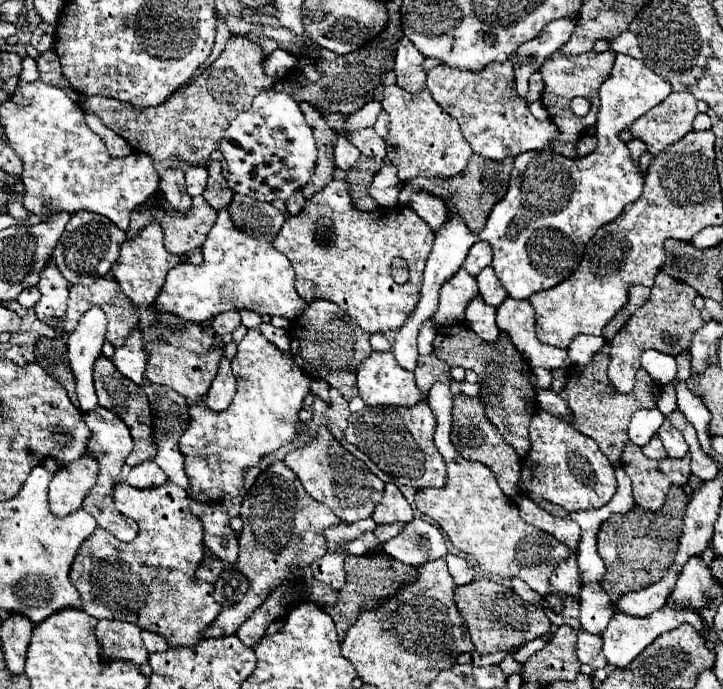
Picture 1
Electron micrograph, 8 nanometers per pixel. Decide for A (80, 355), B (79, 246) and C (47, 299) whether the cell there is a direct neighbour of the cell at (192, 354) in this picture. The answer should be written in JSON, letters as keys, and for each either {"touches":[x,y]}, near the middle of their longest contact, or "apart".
{"A":{"touches":[86,312]},"B":{"touches":[91,283]},"C":{"touches":[64,310]}}

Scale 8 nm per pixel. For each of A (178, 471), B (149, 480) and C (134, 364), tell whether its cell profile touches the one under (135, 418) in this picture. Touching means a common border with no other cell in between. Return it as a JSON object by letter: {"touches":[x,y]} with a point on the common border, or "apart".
{"A":{"touches":[151,421]},"B":{"touches":[141,462]},"C":{"touches":[123,374]}}

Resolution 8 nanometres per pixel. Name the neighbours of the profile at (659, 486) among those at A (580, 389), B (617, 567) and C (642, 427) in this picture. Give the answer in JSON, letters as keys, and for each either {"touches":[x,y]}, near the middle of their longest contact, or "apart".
{"A":{"touches":[622,452]},"B":{"touches":[663,501]},"C":{"touches":[635,443]}}

